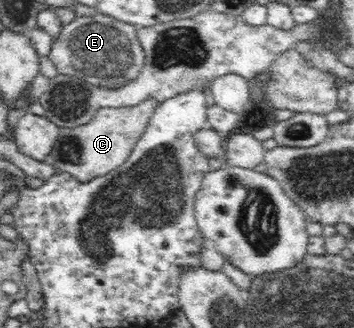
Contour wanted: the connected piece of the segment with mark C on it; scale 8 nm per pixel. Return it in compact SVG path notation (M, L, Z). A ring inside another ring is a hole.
M147 99L135 107L99 109L90 123L77 128L61 128L61 135L44 162L59 172L72 175L81 183L90 183L97 177L103 177L119 169L129 159L157 106L157 101Z

